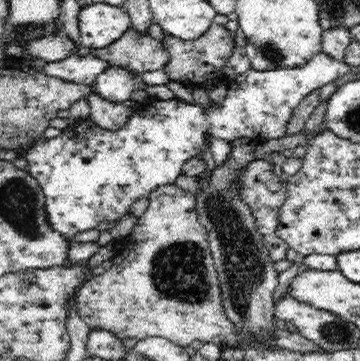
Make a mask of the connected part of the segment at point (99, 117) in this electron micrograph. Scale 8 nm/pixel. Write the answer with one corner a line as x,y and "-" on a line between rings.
89,92
87,95
90,107
90,118
101,129
115,131
119,129
131,117
139,106
138,102
129,99
114,104
111,101
101,99
97,92

